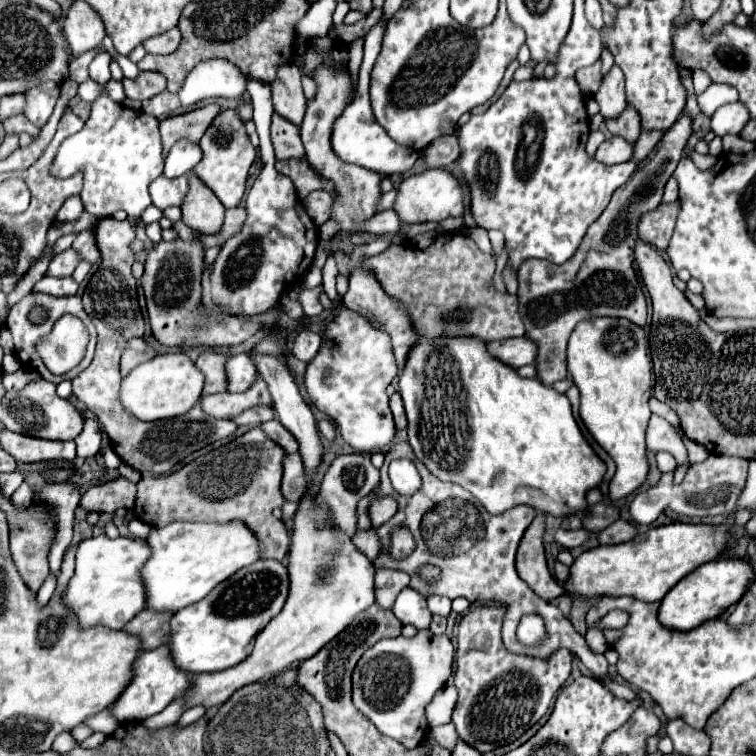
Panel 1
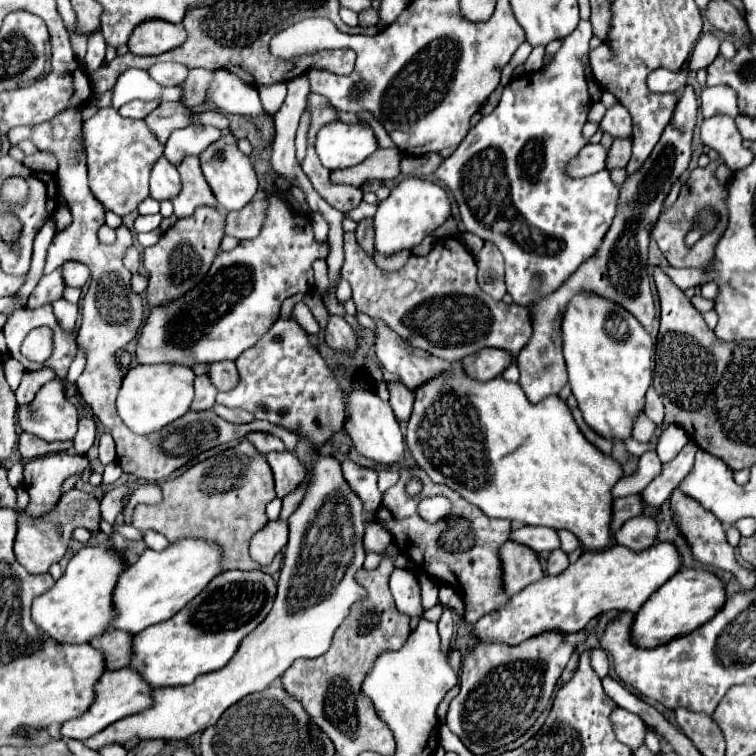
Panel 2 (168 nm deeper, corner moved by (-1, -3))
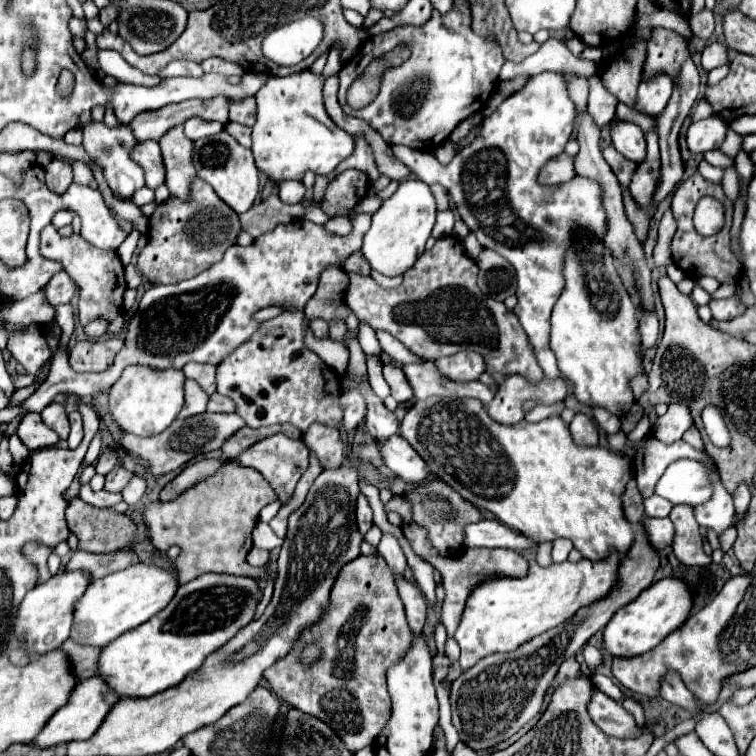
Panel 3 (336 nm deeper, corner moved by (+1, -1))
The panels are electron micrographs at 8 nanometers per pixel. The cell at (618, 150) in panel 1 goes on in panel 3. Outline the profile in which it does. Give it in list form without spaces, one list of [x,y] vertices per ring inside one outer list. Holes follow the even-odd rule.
[[[561,153],[541,169],[541,183],[557,185],[573,179],[575,175],[575,157],[569,153]]]

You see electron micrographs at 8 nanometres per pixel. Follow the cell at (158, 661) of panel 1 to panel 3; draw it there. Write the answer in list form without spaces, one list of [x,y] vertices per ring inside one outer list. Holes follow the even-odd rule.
[[[95,675],[89,677],[85,681],[79,681],[77,687],[73,689],[69,703],[65,707],[61,707],[45,725],[45,731],[41,731],[41,735],[37,735],[37,739],[33,739],[31,743],[37,747],[51,747],[51,745],[59,745],[59,743],[71,743],[71,741],[83,741],[89,739],[99,725],[105,721],[107,713],[113,709],[113,705],[119,701],[121,697],[105,683],[103,677]]]

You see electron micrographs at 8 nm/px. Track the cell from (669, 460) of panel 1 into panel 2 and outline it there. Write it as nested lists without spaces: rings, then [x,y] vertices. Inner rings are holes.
[[[675,423],[667,425],[663,435],[659,437],[659,443],[657,443],[657,455],[659,455],[659,459],[663,463],[671,461],[687,445],[687,441],[689,441],[689,437],[687,437],[687,433],[683,433],[681,425],[675,425]]]

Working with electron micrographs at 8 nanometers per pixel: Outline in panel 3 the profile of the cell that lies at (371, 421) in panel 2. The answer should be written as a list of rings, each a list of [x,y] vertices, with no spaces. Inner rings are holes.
[[[401,435],[387,437],[385,443],[381,441],[381,445],[377,445],[377,449],[383,459],[383,465],[387,465],[403,481],[419,485],[427,479],[429,471],[425,467],[425,461]]]

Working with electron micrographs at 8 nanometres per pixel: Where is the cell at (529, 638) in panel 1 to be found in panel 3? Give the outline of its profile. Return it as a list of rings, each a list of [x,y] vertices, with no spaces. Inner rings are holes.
[[[613,551],[601,561],[581,559],[579,563],[565,561],[549,567],[539,567],[531,561],[525,579],[493,579],[477,587],[467,599],[459,633],[455,633],[455,641],[461,647],[461,667],[469,669],[491,653],[509,653],[521,643],[571,619],[581,607],[605,599],[617,585],[621,559],[623,557]]]

